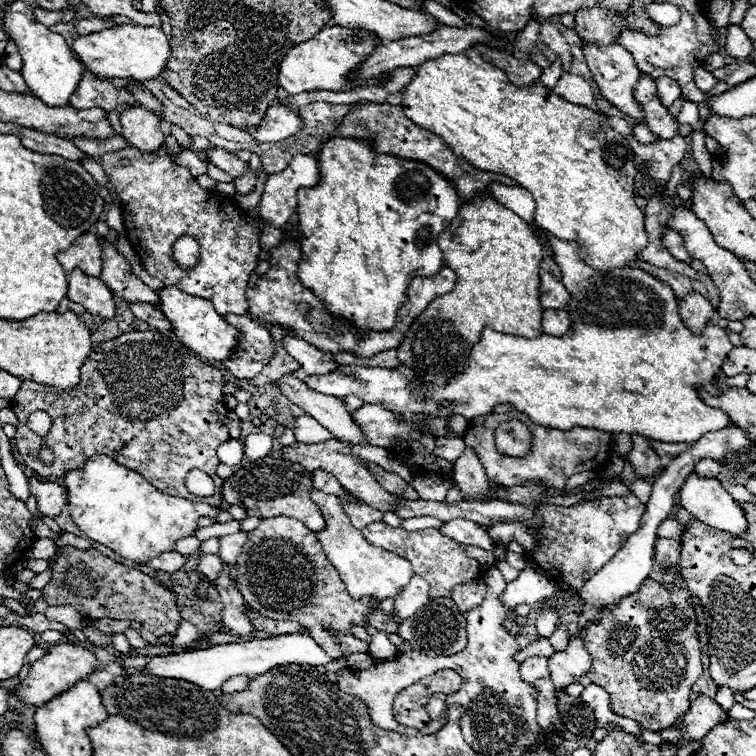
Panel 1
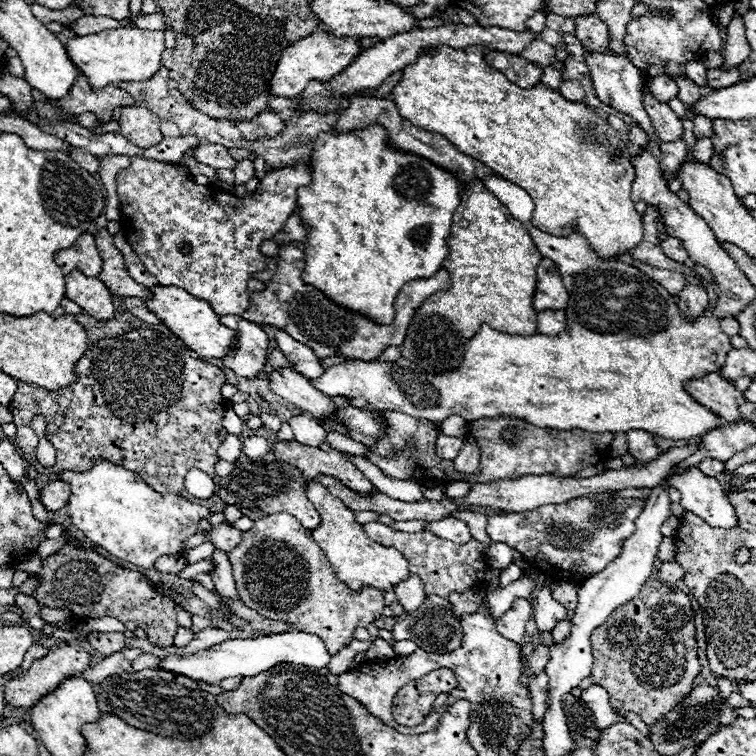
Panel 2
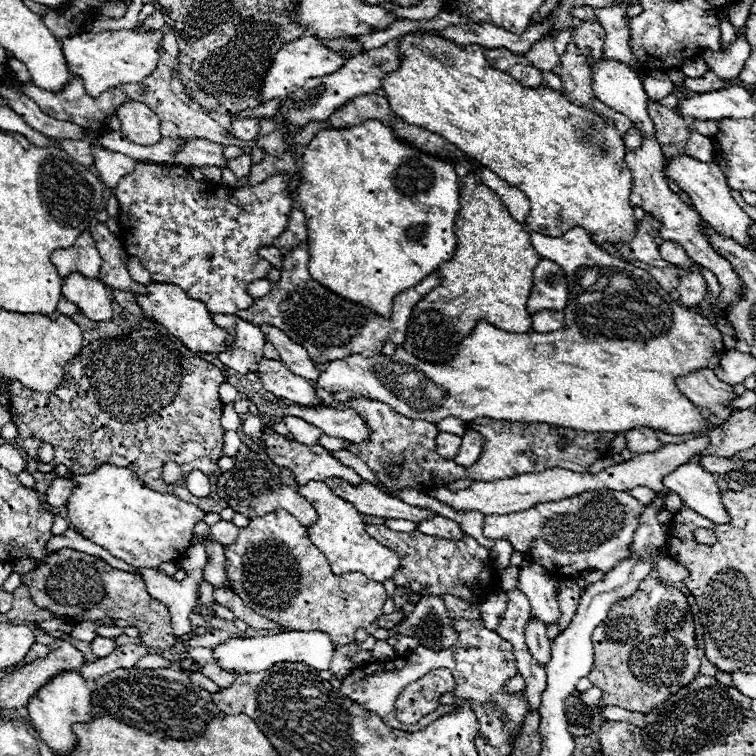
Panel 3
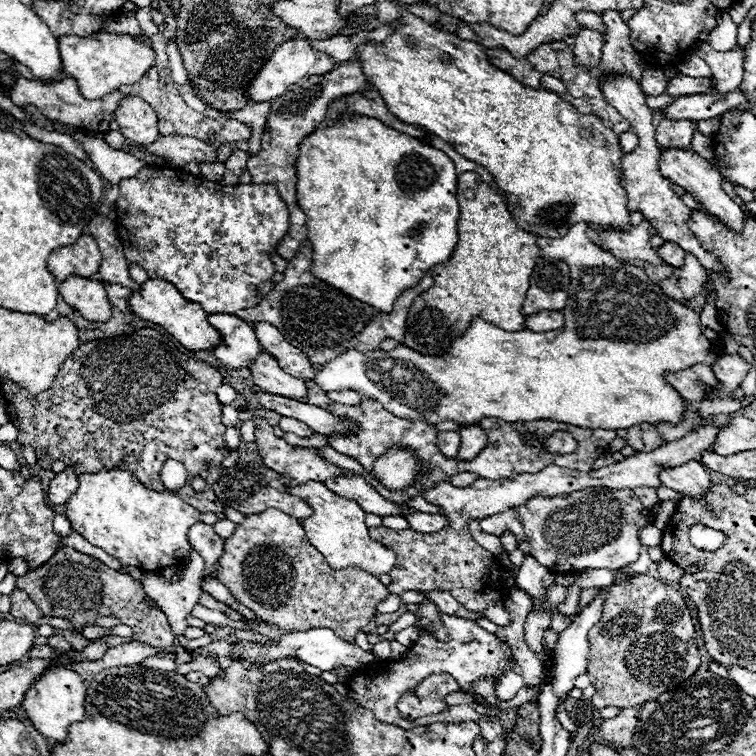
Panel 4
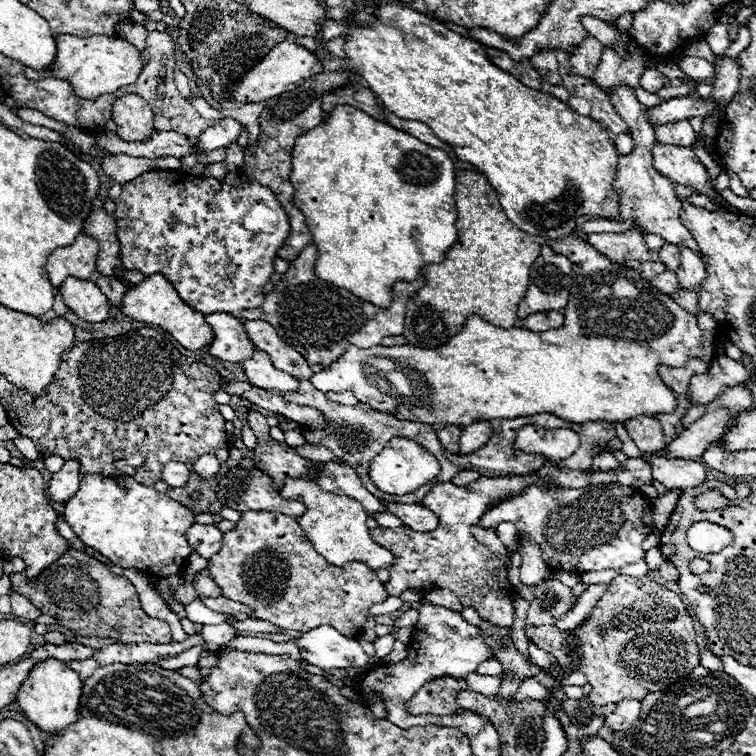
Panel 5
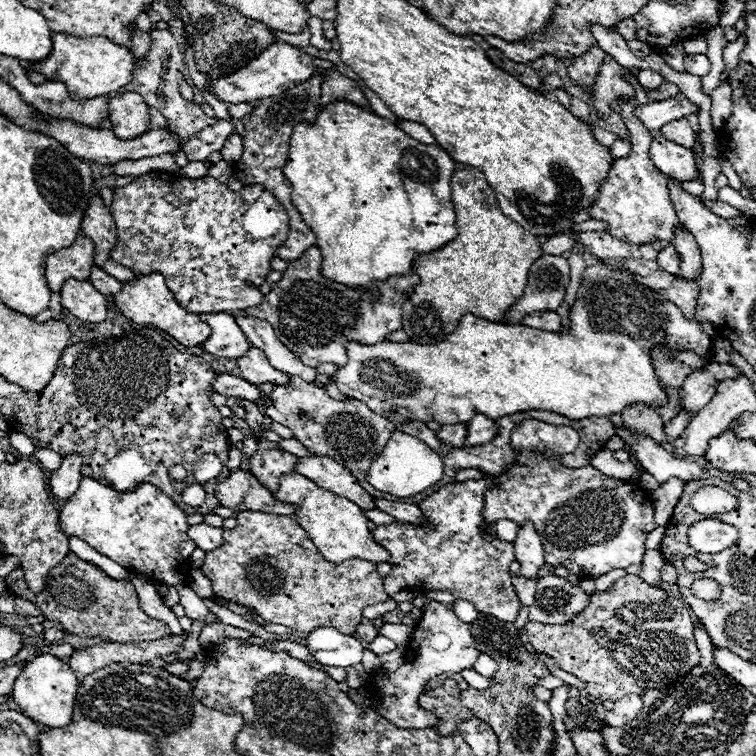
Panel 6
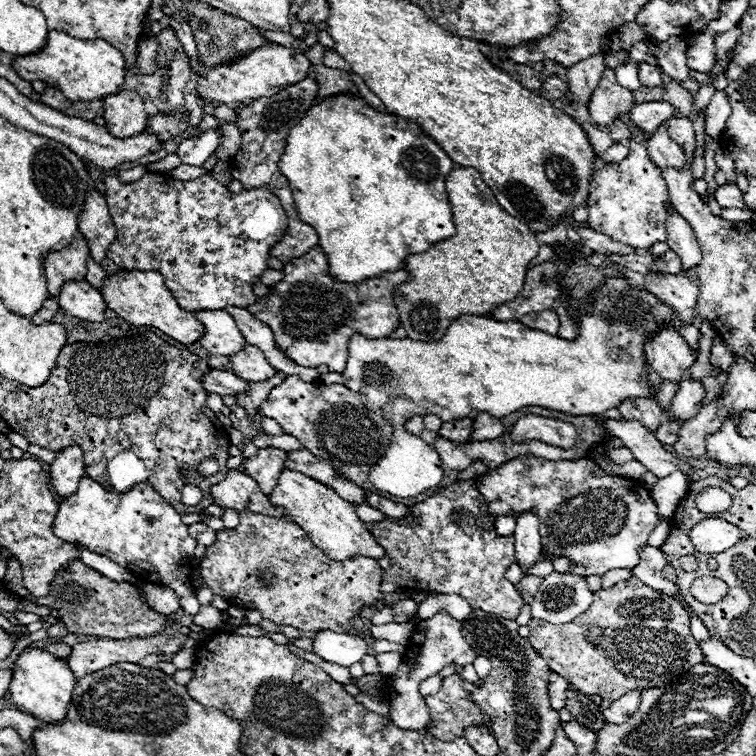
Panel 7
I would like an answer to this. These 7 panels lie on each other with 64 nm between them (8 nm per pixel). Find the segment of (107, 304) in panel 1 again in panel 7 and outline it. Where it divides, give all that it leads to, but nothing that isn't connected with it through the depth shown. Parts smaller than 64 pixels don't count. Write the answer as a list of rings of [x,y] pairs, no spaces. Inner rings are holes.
[[[84,280],[66,282],[62,286],[58,302],[66,314],[72,314],[74,318],[80,320],[92,320],[92,322],[104,322],[104,314],[108,310],[100,290],[96,290]]]

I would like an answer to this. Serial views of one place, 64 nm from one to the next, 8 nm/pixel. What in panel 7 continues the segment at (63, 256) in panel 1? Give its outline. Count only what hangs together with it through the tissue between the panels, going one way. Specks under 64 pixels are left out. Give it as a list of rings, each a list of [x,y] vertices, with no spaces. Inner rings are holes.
[[[76,236],[68,248],[48,254],[44,258],[44,274],[48,282],[48,292],[52,296],[58,296],[64,282],[84,280],[88,258],[90,258],[90,248],[82,236]]]

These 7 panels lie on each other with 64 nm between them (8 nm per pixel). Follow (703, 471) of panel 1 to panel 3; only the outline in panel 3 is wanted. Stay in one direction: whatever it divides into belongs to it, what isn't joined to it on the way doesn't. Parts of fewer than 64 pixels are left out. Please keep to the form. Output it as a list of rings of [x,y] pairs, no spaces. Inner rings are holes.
[[[704,456],[700,460],[700,464],[710,474],[728,474],[728,472],[740,470],[744,466],[744,462],[738,462],[732,458],[718,458],[718,456]]]

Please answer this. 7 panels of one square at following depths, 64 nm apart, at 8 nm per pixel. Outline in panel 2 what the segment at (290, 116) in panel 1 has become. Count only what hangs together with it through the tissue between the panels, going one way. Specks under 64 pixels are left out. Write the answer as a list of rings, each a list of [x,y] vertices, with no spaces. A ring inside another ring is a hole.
[[[266,110],[258,118],[254,118],[252,122],[240,122],[236,126],[246,136],[246,140],[260,140],[260,138],[278,136],[284,130],[286,122],[276,112]]]

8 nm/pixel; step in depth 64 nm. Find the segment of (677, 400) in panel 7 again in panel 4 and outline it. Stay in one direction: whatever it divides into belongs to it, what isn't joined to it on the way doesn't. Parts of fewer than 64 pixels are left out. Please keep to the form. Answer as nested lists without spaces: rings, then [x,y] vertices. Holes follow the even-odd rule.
[[[724,354],[716,360],[712,370],[714,376],[722,382],[720,390],[716,390],[712,398],[726,398],[742,384],[746,374],[750,372],[750,364],[740,354]]]

